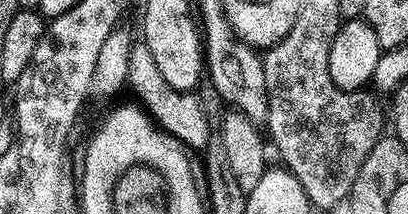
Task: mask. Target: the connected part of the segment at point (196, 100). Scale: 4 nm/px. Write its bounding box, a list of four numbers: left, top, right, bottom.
[128,43,212,150]

